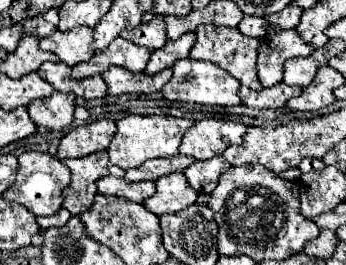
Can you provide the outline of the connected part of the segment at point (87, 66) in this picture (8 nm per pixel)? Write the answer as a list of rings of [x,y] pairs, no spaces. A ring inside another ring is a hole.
[[[116,38],[110,42],[110,46],[104,52],[96,54],[92,60],[76,64],[72,68],[72,76],[76,80],[82,80],[82,78],[88,78],[94,74],[102,74],[110,66],[126,66],[130,72],[144,72],[148,58],[150,58],[148,48],[140,48],[132,42]]]

